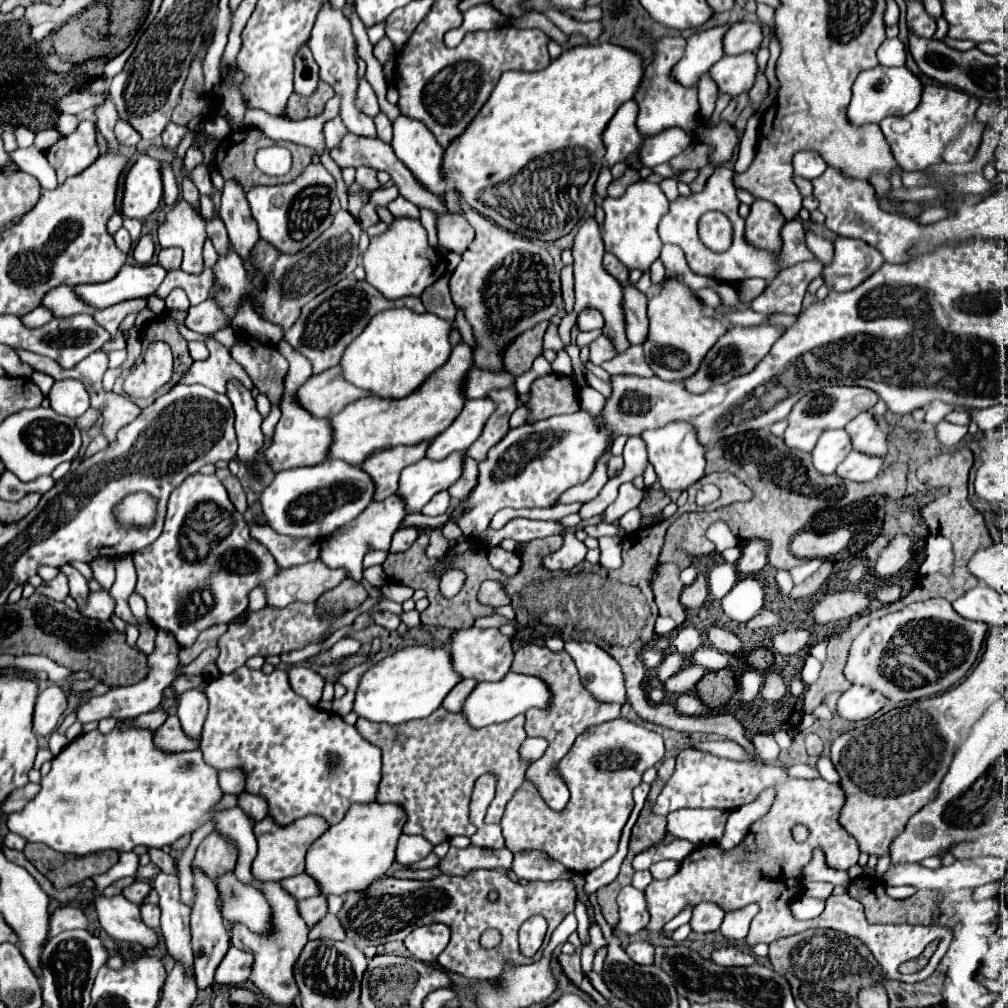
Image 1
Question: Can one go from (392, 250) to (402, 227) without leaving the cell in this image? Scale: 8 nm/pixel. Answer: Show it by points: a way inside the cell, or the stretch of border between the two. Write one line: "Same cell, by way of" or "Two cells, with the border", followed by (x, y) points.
Same cell, by way of (402, 240)

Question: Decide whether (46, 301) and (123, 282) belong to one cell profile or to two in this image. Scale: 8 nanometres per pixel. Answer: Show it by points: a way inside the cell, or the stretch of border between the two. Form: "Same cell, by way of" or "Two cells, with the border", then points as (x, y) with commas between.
Two cells, with the border (73, 287), (73, 290), (75, 291), (75, 294), (80, 298), (80, 301), (84, 303), (86, 307), (94, 308), (96, 311)

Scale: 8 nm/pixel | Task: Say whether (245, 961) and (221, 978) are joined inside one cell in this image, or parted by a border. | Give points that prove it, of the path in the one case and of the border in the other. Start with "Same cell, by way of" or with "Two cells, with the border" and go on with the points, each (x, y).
Same cell, by way of (227, 970)

